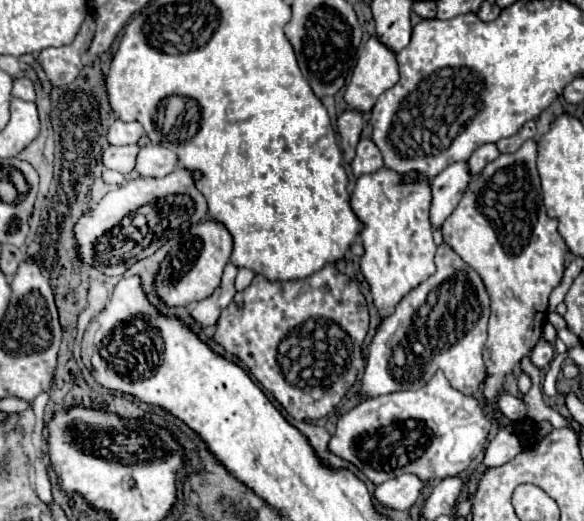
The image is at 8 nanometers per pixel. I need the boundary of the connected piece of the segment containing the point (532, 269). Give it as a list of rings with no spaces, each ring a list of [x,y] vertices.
[[[526,140],[518,152],[500,154],[478,176],[472,176],[460,204],[442,224],[444,242],[482,276],[492,300],[488,340],[484,344],[488,374],[482,394],[486,404],[498,402],[504,392],[504,378],[540,340],[546,324],[548,296],[564,274],[564,254],[568,248],[556,230],[558,220],[546,214],[536,158],[536,140]]]

